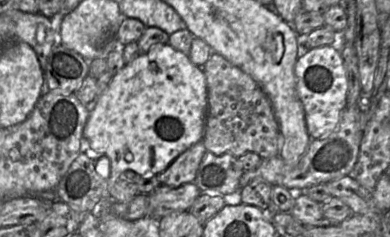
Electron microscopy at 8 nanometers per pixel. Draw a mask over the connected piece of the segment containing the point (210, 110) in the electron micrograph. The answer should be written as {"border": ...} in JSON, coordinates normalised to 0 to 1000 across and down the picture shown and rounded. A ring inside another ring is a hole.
{"border":[[[544,224],[515,278],[531,359],[531,477],[521,603],[551,654],[615,662],[659,646],[672,671],[715,658],[721,565],[697,439],[667,359],[572,236]]]}

